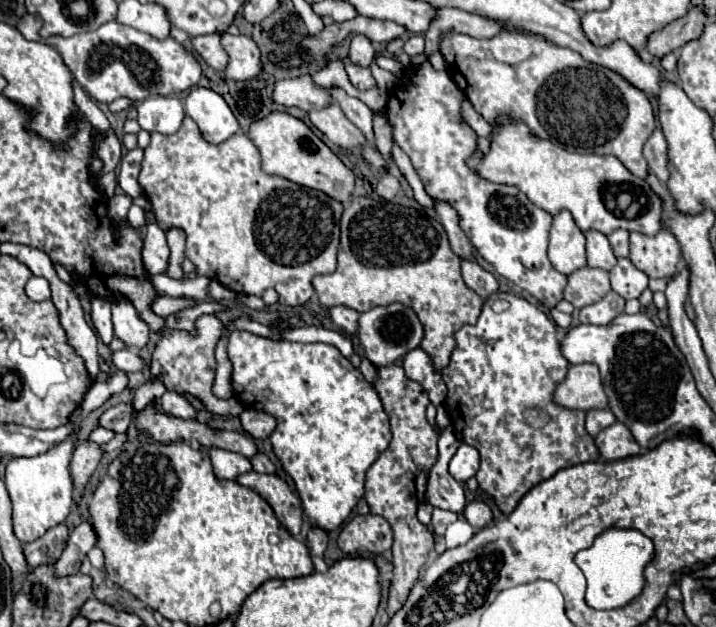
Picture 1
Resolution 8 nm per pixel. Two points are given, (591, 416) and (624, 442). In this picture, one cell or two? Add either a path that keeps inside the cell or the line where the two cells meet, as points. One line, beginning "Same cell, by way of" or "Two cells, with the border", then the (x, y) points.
Two cells, with the border (594, 438), (596, 438), (596, 435), (598, 435), (598, 433), (600, 433), (602, 429), (605, 429), (606, 427), (613, 425), (617, 420)

